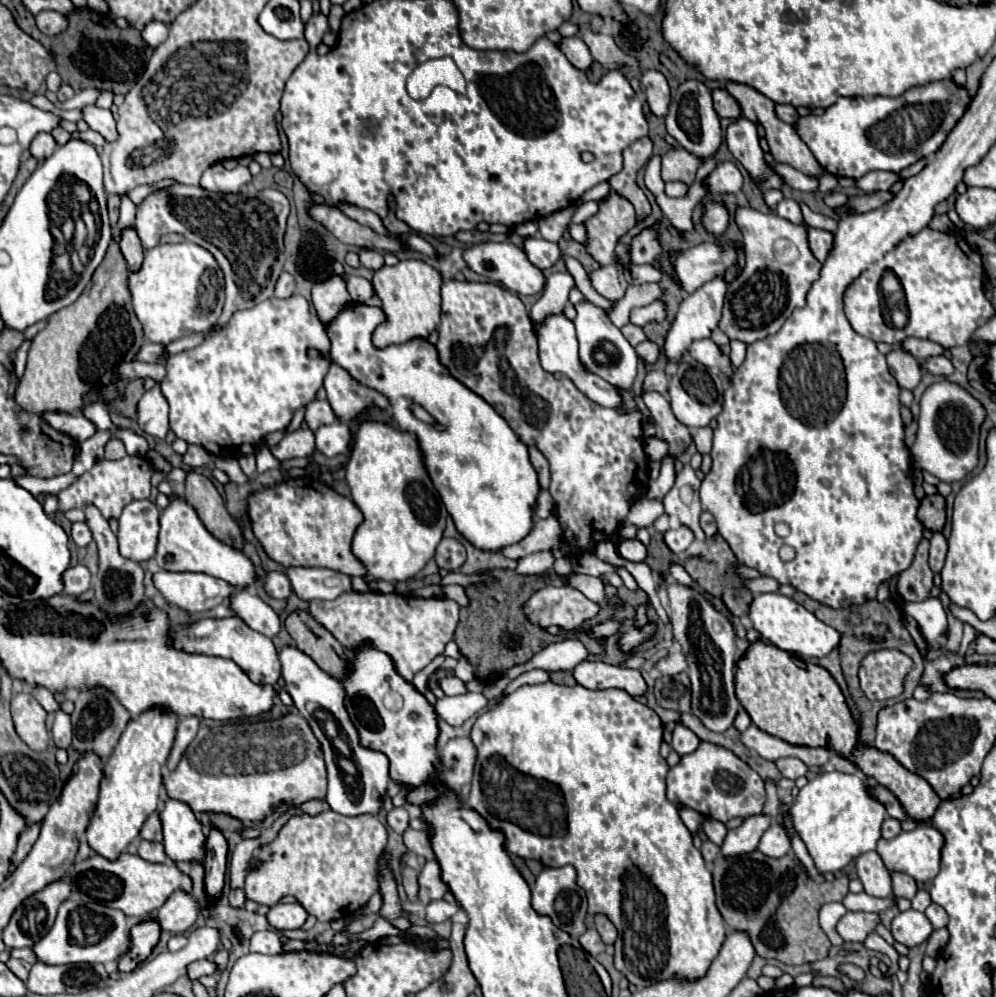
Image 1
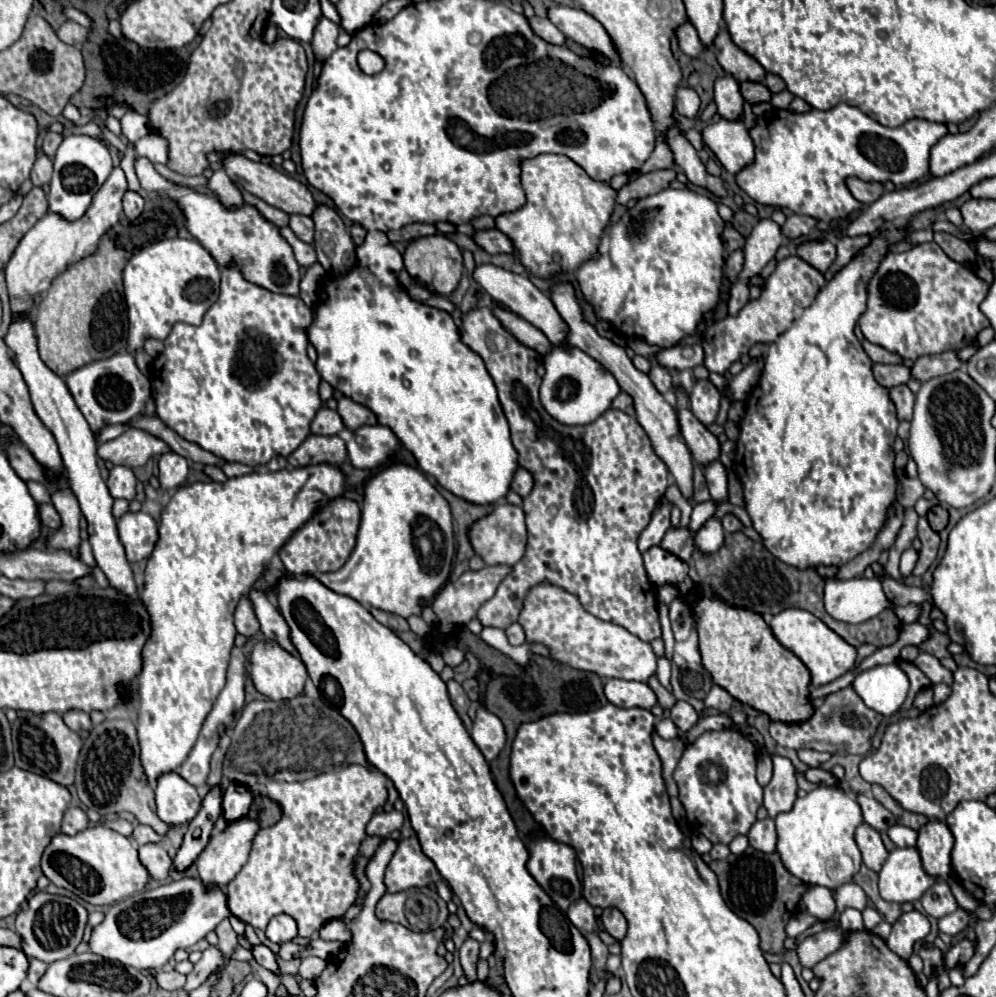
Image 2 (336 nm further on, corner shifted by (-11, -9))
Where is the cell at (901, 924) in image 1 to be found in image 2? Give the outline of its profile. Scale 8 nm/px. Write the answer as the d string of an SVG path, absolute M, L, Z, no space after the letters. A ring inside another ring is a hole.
M912 910L912 912L906 912L902 914L894 926L892 926L892 932L886 940L888 948L892 952L896 952L900 958L908 960L912 950L914 950L914 942L916 940L922 940L926 934L930 932L930 922L928 918L918 912L918 910Z

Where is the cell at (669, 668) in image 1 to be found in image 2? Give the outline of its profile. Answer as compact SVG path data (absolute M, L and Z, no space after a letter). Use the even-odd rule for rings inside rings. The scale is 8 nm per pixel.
M540 582L528 590L518 622L526 632L526 642L544 644L550 652L550 660L564 666L594 672L600 678L638 682L646 682L656 674L656 656L648 642L642 642L622 626L598 620L582 608L574 594L550 582Z

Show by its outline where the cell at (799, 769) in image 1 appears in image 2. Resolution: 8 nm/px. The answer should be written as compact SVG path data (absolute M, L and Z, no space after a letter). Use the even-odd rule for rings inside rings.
M798 750L798 756L810 768L818 768L826 760L830 760L830 754L828 752L816 752L816 750Z

